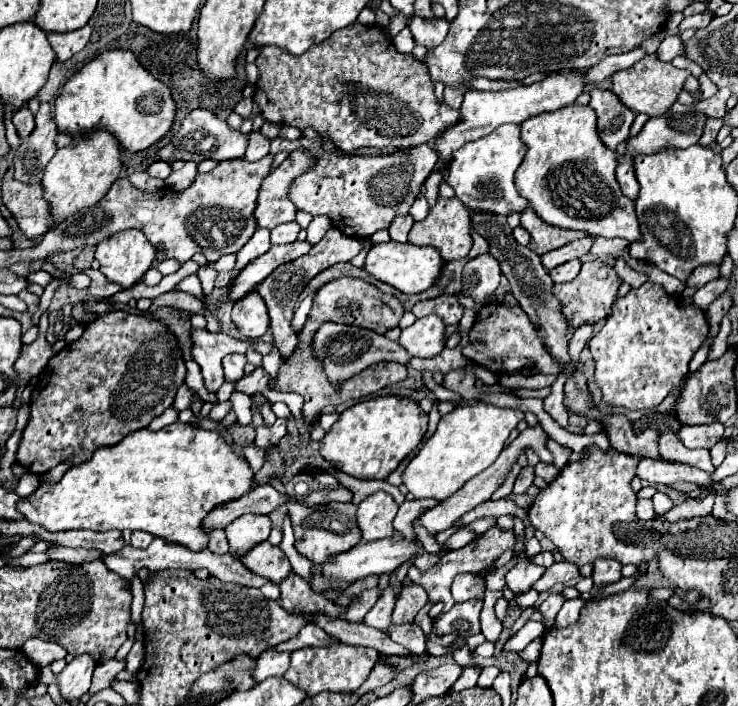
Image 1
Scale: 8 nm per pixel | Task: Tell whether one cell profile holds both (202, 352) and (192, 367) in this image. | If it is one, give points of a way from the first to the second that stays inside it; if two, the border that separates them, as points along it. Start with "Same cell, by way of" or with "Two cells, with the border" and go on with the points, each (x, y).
Two cells, with the border (193, 358), (193, 360), (197, 362), (197, 364), (199, 364), (200, 366), (206, 391), (209, 391), (210, 395), (217, 395)

